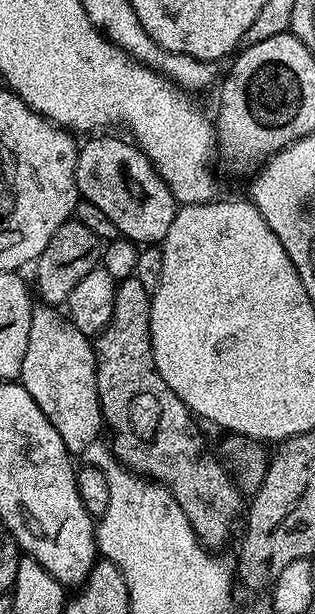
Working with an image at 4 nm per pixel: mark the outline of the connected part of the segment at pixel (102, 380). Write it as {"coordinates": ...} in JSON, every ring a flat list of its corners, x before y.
{"coordinates":[[135,278,119,281,116,285,116,309,112,320,94,340,100,413,104,415,107,431,112,431,110,451,129,472,164,485,178,502,178,506,182,506,182,514,186,514,201,544,209,550,220,550,216,548,227,542,228,535,232,532,232,523,242,516,240,485,233,473,220,465,221,457,216,457,208,449,208,444,200,433,201,425,194,419,192,411,185,406,182,398,178,398,178,394,174,394,174,390,170,390,170,386,166,386,166,382,162,382,162,374,158,374,158,366,152,353,151,309,152,297,146,286,142,286,142,282]]}

